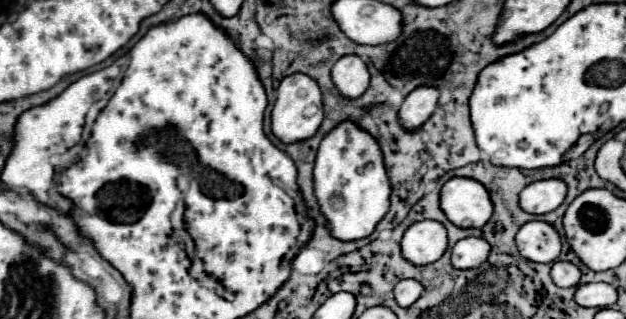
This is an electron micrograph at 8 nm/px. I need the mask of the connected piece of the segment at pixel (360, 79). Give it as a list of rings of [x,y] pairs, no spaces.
[[[357,55],[341,57],[331,69],[331,79],[337,91],[349,99],[361,97],[361,93],[365,93],[365,89],[369,87],[369,71],[363,59]]]

